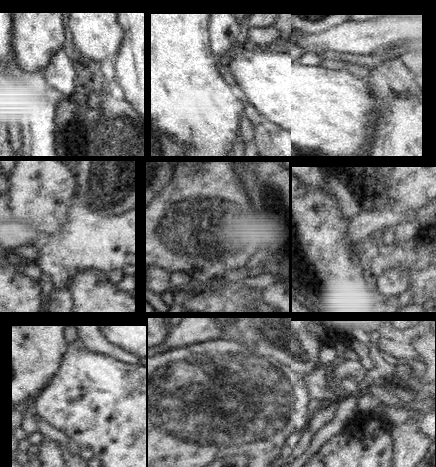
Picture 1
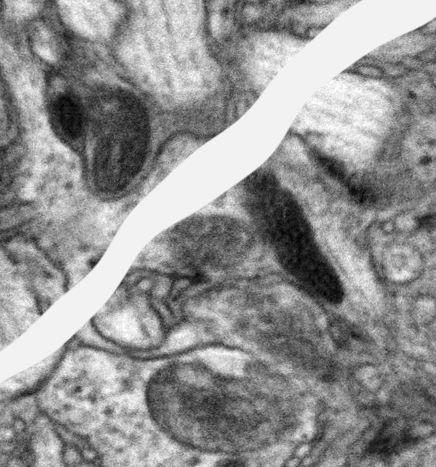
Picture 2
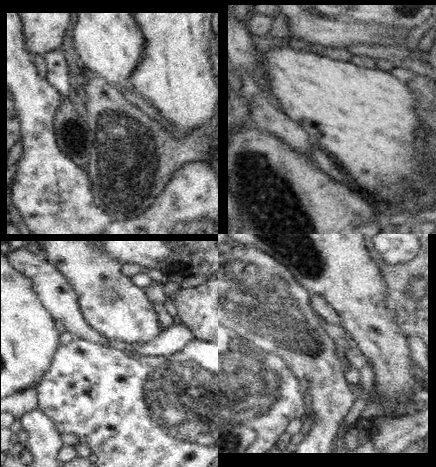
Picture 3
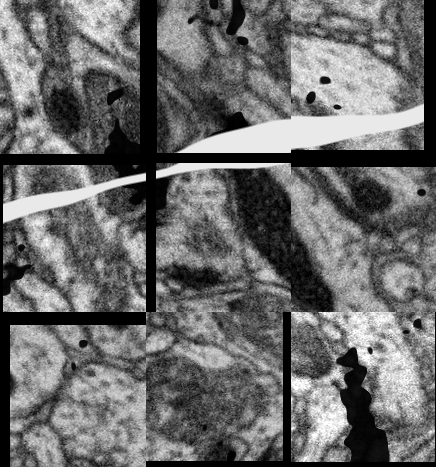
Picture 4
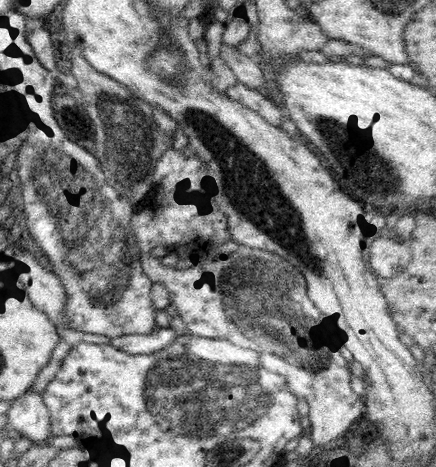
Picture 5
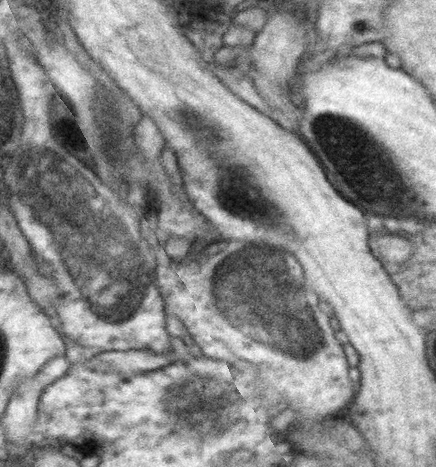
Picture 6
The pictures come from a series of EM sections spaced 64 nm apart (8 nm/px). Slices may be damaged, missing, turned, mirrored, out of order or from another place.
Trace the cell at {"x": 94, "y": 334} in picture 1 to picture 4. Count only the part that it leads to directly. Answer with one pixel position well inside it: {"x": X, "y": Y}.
{"x": 52, "y": 306}

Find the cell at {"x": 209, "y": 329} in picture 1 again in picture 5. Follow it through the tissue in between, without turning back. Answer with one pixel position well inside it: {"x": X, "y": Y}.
{"x": 137, "y": 345}

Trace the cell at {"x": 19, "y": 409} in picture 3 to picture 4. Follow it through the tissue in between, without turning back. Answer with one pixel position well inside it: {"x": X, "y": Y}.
{"x": 15, "y": 426}

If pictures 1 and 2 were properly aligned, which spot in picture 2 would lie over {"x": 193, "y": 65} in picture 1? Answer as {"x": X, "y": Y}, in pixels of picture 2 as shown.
{"x": 189, "y": 46}

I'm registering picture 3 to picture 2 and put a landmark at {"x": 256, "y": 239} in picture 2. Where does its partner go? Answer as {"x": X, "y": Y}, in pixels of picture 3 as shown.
{"x": 246, "y": 226}

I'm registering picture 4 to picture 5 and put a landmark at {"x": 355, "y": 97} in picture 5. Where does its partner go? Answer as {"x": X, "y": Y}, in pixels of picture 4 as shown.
{"x": 340, "y": 76}

